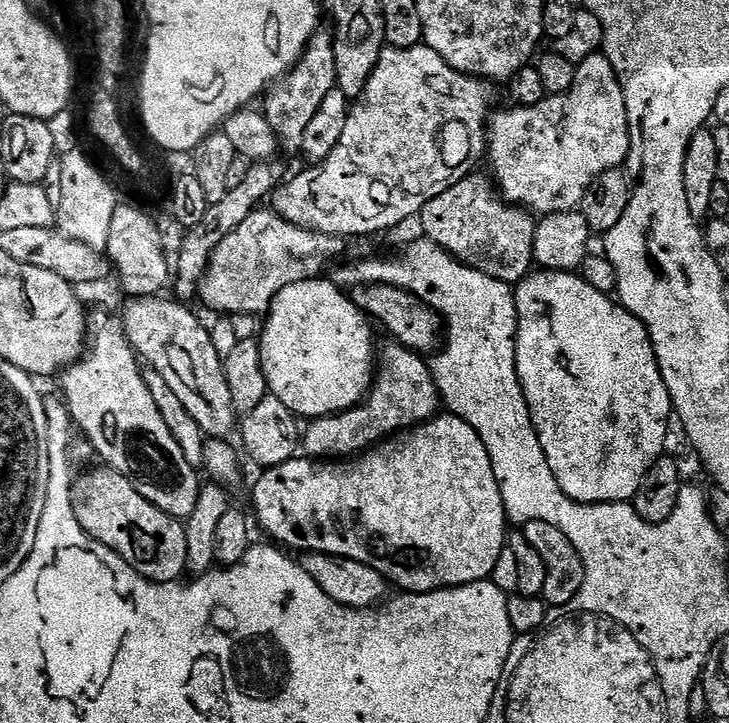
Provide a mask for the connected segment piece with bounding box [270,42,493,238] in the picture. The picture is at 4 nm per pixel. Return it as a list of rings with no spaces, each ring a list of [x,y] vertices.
[[[421,42],[412,48],[385,47],[384,52],[378,58],[378,66],[374,68],[374,74],[370,76],[370,82],[366,84],[366,90],[349,107],[346,118],[346,130],[342,130],[342,138],[338,138],[338,146],[325,160],[313,163],[312,168],[305,172],[300,172],[292,181],[281,183],[270,197],[271,211],[277,212],[286,222],[290,222],[299,228],[309,228],[311,232],[321,232],[327,236],[338,236],[349,238],[348,236],[372,236],[375,232],[384,232],[387,228],[396,228],[403,220],[419,217],[421,210],[438,194],[445,192],[450,186],[454,186],[463,180],[465,176],[473,175],[475,166],[479,160],[483,161],[486,156],[488,146],[488,129],[486,125],[490,120],[492,108],[492,92],[489,85],[483,79],[467,76],[464,72],[459,72],[451,68],[445,60],[429,48],[427,44]]]

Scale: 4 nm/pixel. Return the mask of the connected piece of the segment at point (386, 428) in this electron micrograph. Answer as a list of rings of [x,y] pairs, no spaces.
[[[388,342],[379,353],[372,388],[364,401],[348,412],[311,421],[303,429],[302,448],[308,451],[305,453],[309,457],[324,462],[333,458],[356,458],[377,444],[433,419],[441,408],[440,391],[436,388],[429,361],[421,353],[413,352],[403,344]]]

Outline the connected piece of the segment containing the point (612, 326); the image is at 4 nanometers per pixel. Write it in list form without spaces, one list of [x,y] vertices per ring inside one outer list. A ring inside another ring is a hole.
[[[536,270],[524,277],[519,284],[515,285],[514,295],[516,298],[516,369],[518,370],[518,378],[520,385],[524,391],[524,397],[528,403],[528,409],[532,415],[532,421],[536,427],[538,434],[538,442],[542,442],[542,450],[546,454],[546,462],[550,462],[550,470],[554,470],[554,478],[558,478],[558,486],[562,486],[562,490],[569,496],[571,500],[577,500],[580,504],[619,504],[621,502],[628,502],[633,499],[639,492],[639,488],[643,485],[648,471],[654,466],[656,461],[665,455],[664,443],[668,440],[668,424],[674,416],[674,409],[672,407],[672,399],[668,393],[666,382],[660,373],[660,367],[656,361],[656,351],[652,345],[652,339],[648,333],[648,327],[637,318],[634,314],[630,314],[630,310],[626,310],[624,305],[617,302],[609,293],[599,292],[594,290],[594,286],[590,286],[590,282],[586,282],[583,276],[577,274],[575,271],[545,271]]]

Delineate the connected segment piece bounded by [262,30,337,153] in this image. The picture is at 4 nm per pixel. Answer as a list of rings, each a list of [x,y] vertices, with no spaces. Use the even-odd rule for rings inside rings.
[[[318,30],[312,35],[300,61],[284,79],[276,81],[268,89],[262,100],[262,113],[269,120],[278,140],[282,142],[284,152],[299,153],[303,149],[306,126],[310,126],[314,114],[318,114],[318,106],[322,106],[326,94],[337,91],[335,39],[331,31],[324,31]]]

